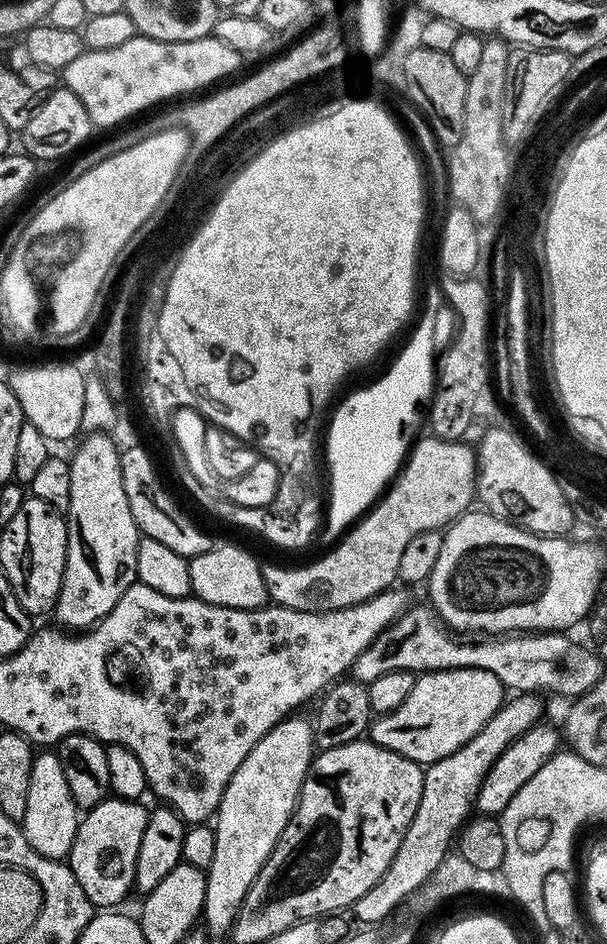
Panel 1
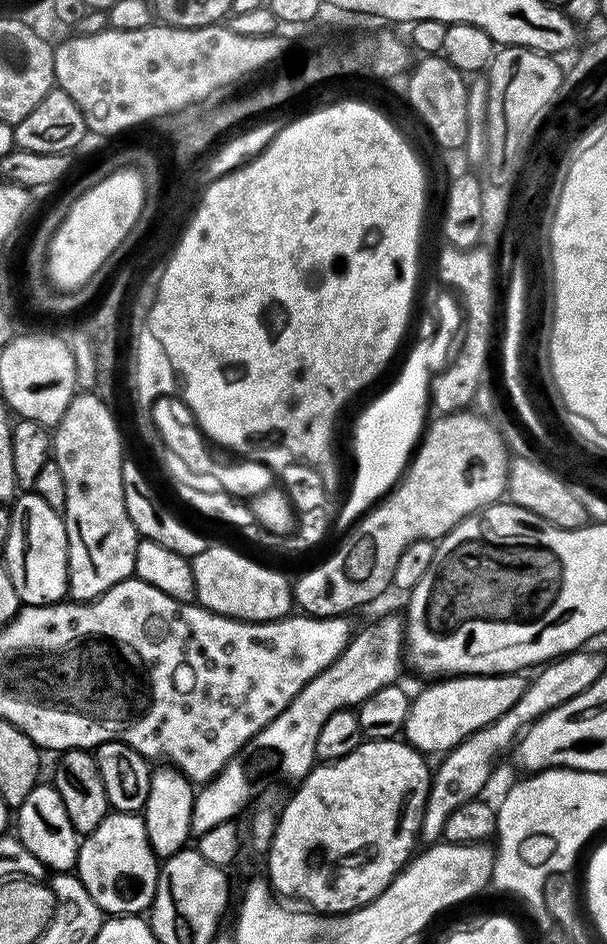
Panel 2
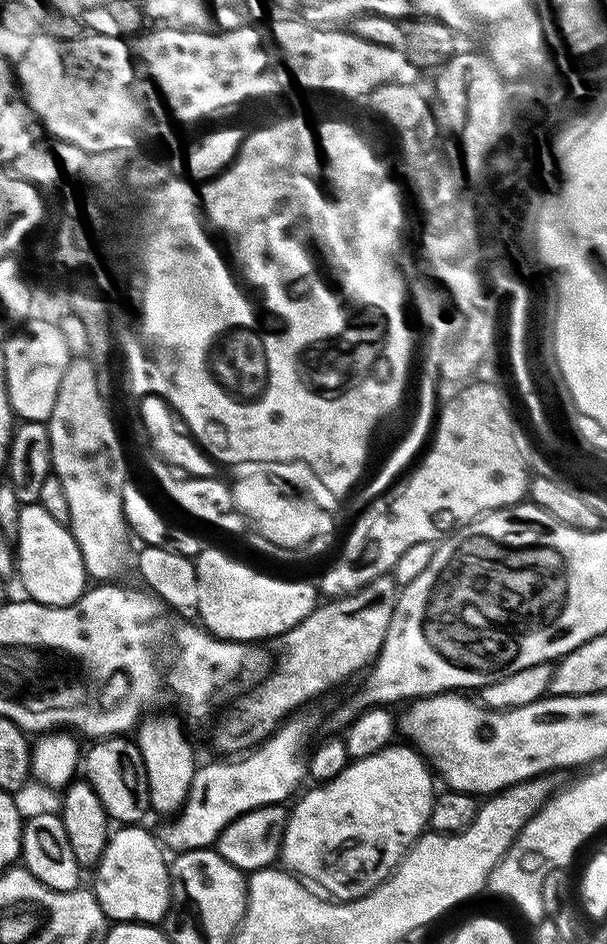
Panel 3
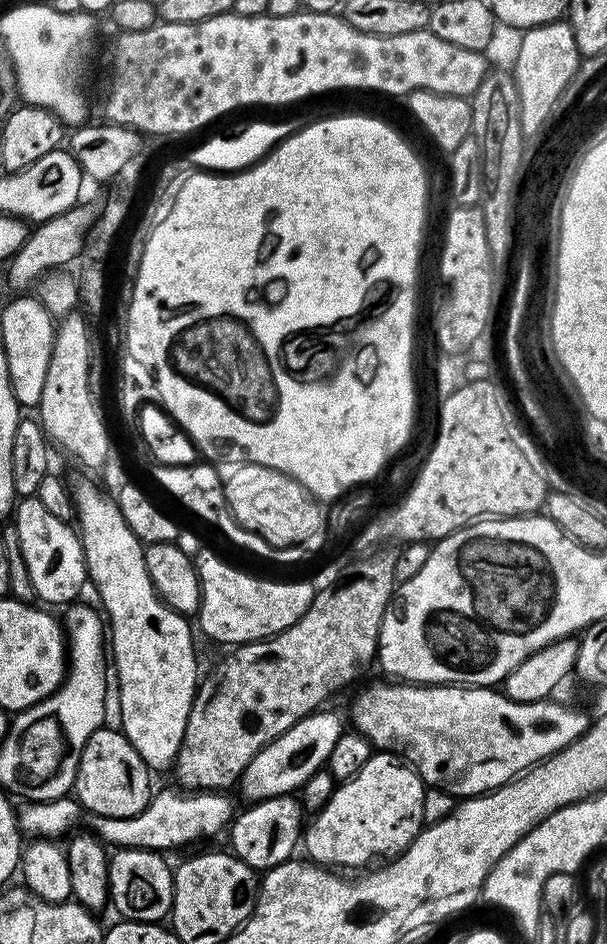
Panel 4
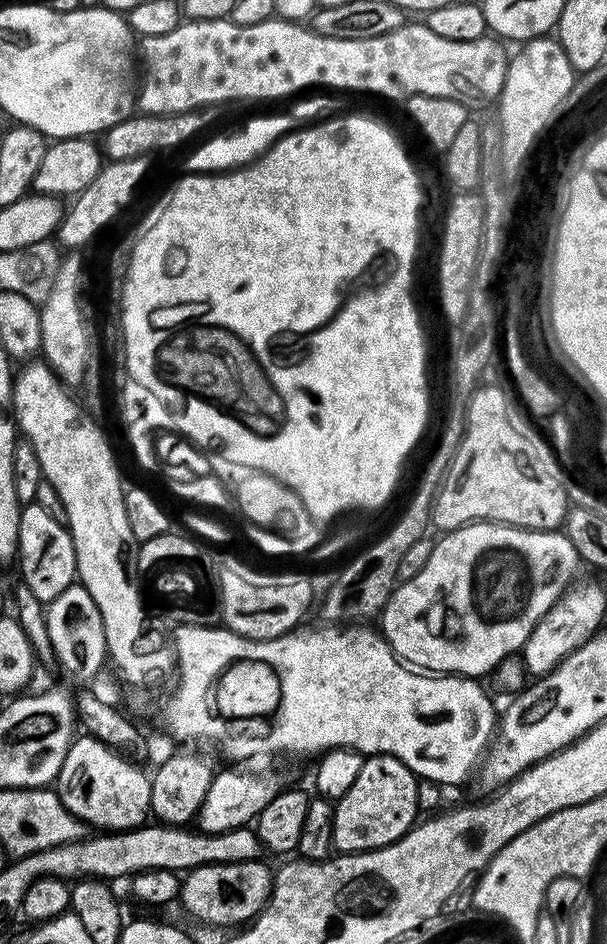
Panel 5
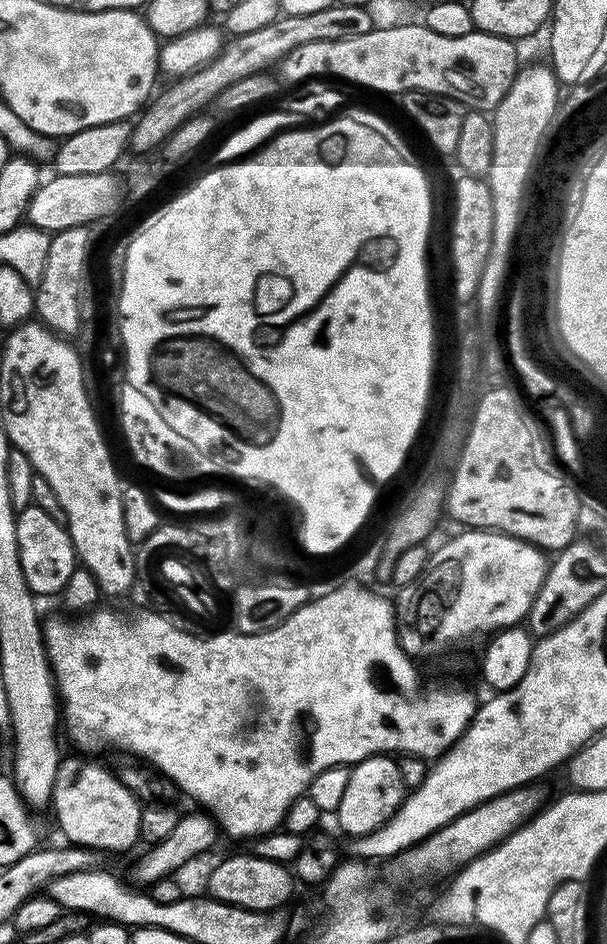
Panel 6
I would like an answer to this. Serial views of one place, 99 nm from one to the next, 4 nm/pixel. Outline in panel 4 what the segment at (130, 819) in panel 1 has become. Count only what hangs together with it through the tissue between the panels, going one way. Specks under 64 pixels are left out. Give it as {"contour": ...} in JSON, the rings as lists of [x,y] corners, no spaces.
{"contour":[[[121,848],[111,853],[108,861],[108,894],[111,907],[121,912],[128,922],[160,922],[171,913],[174,898],[173,869],[163,860],[161,853],[147,848]]]}

